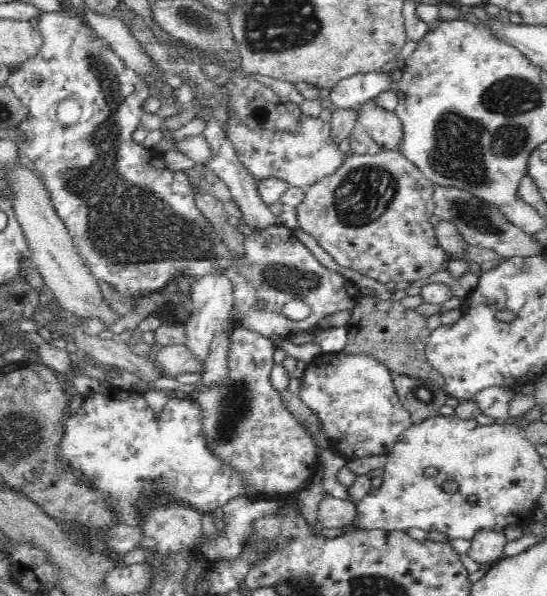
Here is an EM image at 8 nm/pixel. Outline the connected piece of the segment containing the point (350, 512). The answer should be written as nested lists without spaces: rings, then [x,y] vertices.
[[[326,496],[317,508],[317,524],[320,528],[345,528],[353,522],[356,503],[341,498]]]

